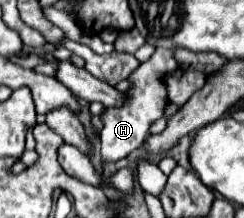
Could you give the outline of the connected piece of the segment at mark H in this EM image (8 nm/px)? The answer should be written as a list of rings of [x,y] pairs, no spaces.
[[[155,49],[151,59],[141,63],[131,73],[131,77],[129,77],[133,81],[133,87],[129,91],[131,99],[121,109],[111,109],[111,107],[105,109],[105,113],[101,117],[103,119],[103,129],[101,129],[101,163],[103,165],[127,157],[129,153],[139,149],[141,143],[149,137],[149,125],[163,115],[163,107],[167,101],[167,93],[165,93],[165,85],[161,83],[161,77],[175,69],[177,69],[177,63],[173,59],[173,51]]]

